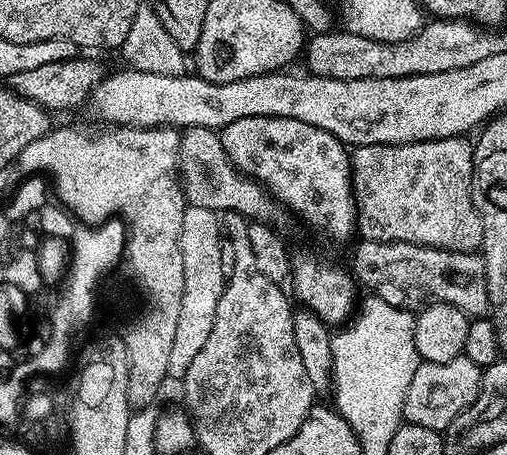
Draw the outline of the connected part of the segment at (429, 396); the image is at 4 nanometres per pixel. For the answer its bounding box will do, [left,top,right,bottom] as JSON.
[404,356,482,433]

